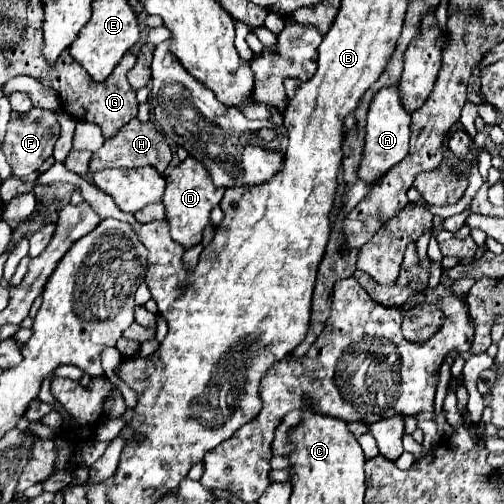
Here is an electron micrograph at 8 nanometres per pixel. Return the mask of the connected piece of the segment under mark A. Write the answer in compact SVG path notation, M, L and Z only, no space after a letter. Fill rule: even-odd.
M389 85L381 89L367 113L367 133L365 133L365 153L363 161L359 167L359 177L373 183L377 181L383 173L387 173L393 165L397 165L407 153L409 153L409 137L411 137L411 113L405 111L401 105L401 95L399 95L399 85Z

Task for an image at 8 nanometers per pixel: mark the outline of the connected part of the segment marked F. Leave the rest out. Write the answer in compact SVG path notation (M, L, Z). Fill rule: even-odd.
M31 109L25 119L9 121L7 135L3 141L3 153L13 169L15 177L29 177L33 171L39 169L39 165L53 155L53 145L59 139L59 113L47 111L47 109Z

